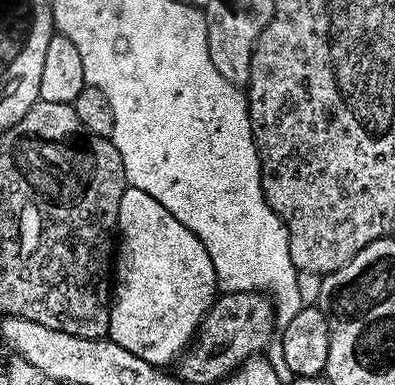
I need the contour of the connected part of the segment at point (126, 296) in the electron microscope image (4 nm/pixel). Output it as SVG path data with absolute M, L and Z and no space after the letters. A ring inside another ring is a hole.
M126 185L119 200L117 228L119 231L119 245L115 250L117 286L115 282L111 290L107 337L115 344L119 344L119 348L135 352L139 360L147 360L152 366L168 367L176 363L185 347L193 341L201 319L213 305L214 298L218 297L217 276L211 256L208 255L207 248L200 239L184 227L167 208L163 208L163 204L147 196L147 192L131 185Z

